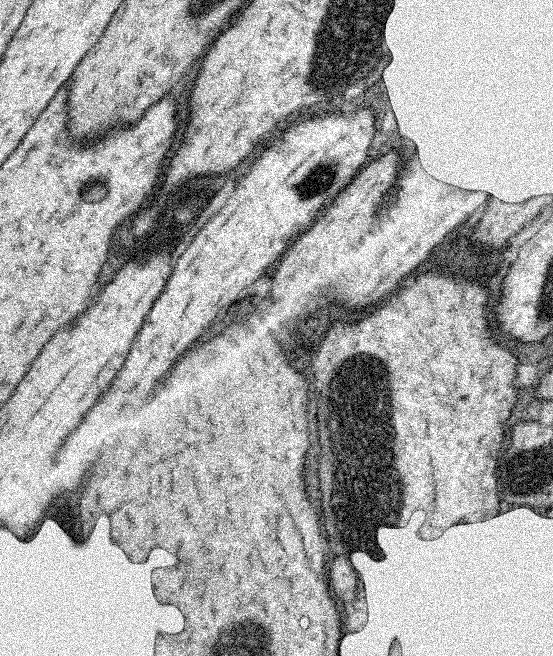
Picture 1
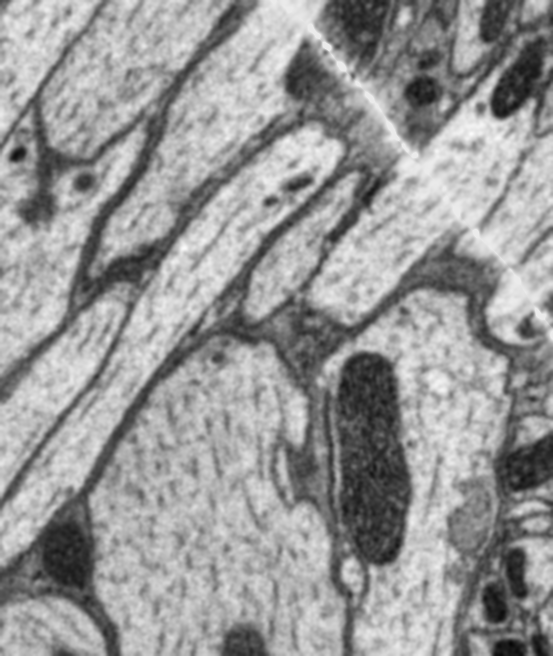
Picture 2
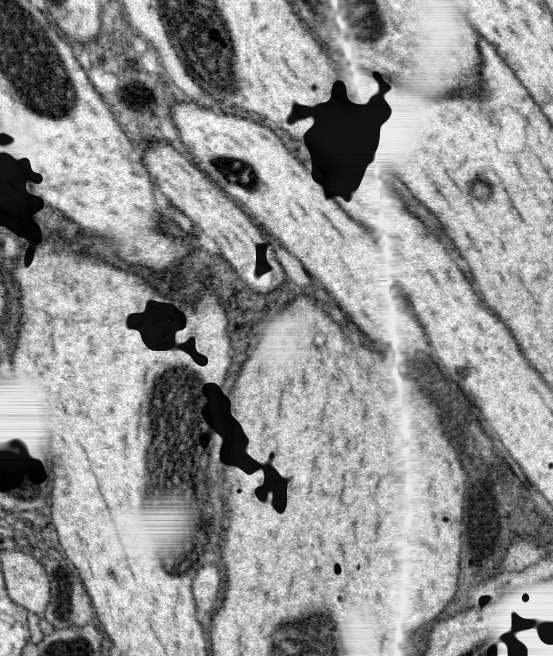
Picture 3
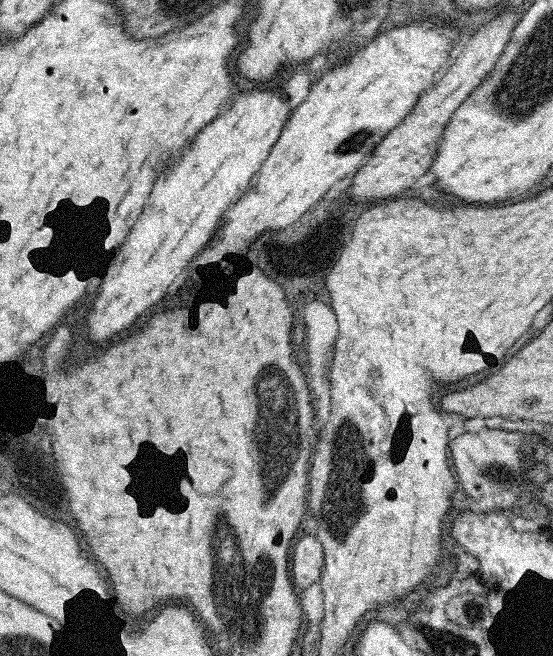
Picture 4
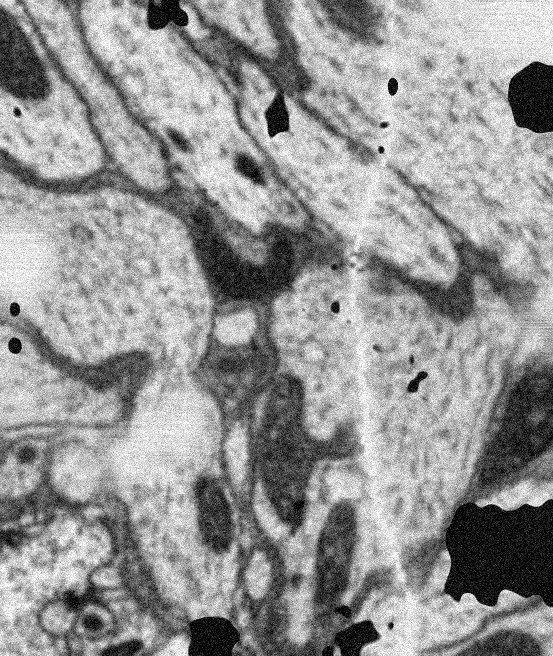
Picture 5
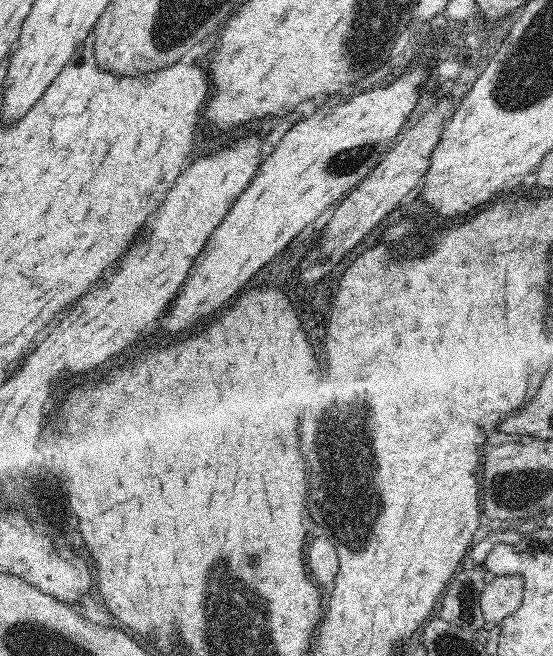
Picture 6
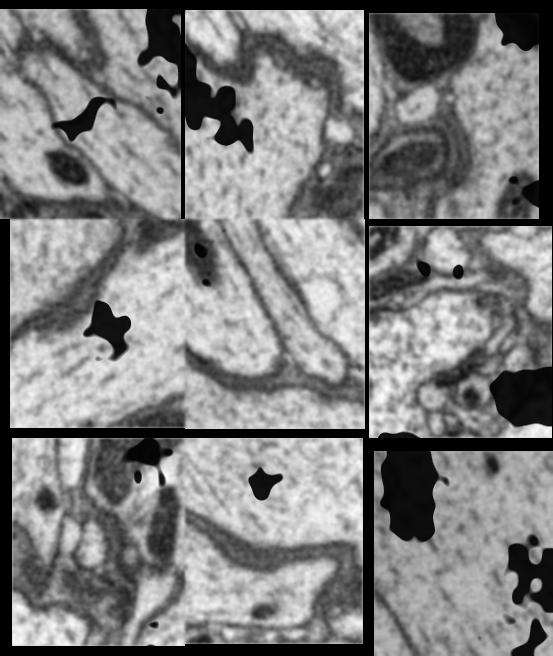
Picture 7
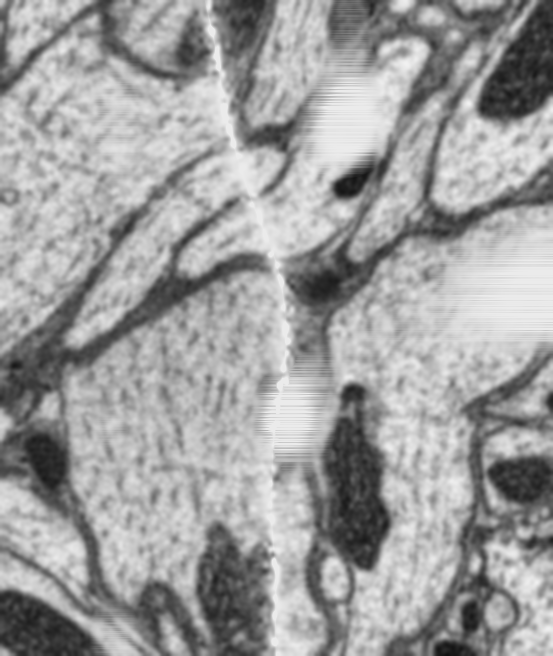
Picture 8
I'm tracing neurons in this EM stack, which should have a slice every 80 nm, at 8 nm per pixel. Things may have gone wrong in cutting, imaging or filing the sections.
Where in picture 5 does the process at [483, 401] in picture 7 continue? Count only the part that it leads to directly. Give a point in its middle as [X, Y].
[95, 620]

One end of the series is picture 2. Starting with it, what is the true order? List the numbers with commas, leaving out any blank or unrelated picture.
2, 1, 3, 6, 8, 4, 5, 7

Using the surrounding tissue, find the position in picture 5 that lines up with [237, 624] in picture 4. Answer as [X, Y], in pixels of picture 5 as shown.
[321, 621]

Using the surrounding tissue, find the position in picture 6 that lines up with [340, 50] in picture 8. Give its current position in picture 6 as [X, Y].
[372, 40]

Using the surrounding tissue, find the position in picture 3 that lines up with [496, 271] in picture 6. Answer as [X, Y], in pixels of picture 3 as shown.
[48, 277]

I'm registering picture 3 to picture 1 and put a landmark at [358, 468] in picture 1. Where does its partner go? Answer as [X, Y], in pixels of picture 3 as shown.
[175, 484]

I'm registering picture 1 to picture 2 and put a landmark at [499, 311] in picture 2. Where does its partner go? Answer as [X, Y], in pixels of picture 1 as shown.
[500, 316]

